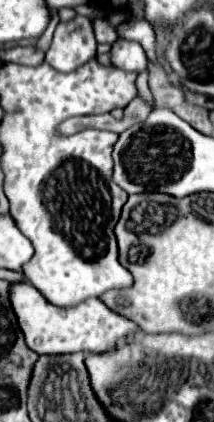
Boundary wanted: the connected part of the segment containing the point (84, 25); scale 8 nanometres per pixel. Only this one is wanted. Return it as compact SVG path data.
M74 16L68 22L60 22L54 32L54 40L46 52L46 62L60 72L72 72L88 58L96 56L96 38L92 20L86 16Z

